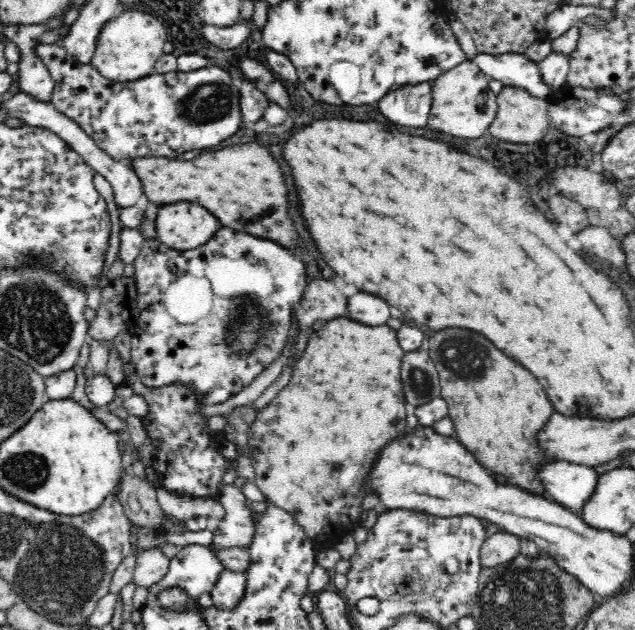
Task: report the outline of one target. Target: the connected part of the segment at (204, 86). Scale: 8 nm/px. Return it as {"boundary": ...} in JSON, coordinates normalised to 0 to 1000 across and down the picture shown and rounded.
{"boundary":[[[61,65],[52,71],[52,83],[55,89],[61,94],[66,94],[71,98],[71,103],[76,106],[76,111],[80,114],[82,124],[87,127],[87,138],[82,148],[80,160],[85,163],[85,168],[96,178],[99,183],[104,183],[109,189],[120,192],[120,195],[140,214],[161,240],[172,246],[181,254],[191,254],[195,257],[206,259],[213,252],[225,252],[228,249],[241,251],[265,251],[277,252],[279,246],[285,246],[288,240],[298,240],[298,237],[326,237],[326,233],[335,233],[335,230],[345,230],[356,221],[367,217],[381,202],[381,179],[378,171],[378,143],[373,137],[367,133],[365,121],[351,108],[342,105],[326,105],[310,113],[296,113],[288,114],[276,111],[271,114],[263,114],[261,117],[238,117],[227,124],[219,124],[203,130],[187,130],[184,127],[175,127],[161,121],[156,116],[156,111],[140,102],[131,102],[121,98],[118,92],[109,87],[96,68],[68,68]]]}

